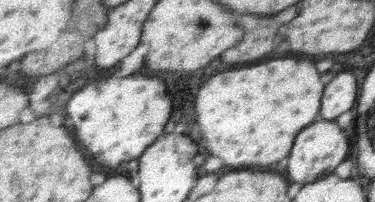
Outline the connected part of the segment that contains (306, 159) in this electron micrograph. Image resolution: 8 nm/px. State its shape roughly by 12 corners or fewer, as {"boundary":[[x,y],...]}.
{"boundary":[[320,118],[297,134],[292,183],[320,181],[346,160],[348,140]]}

